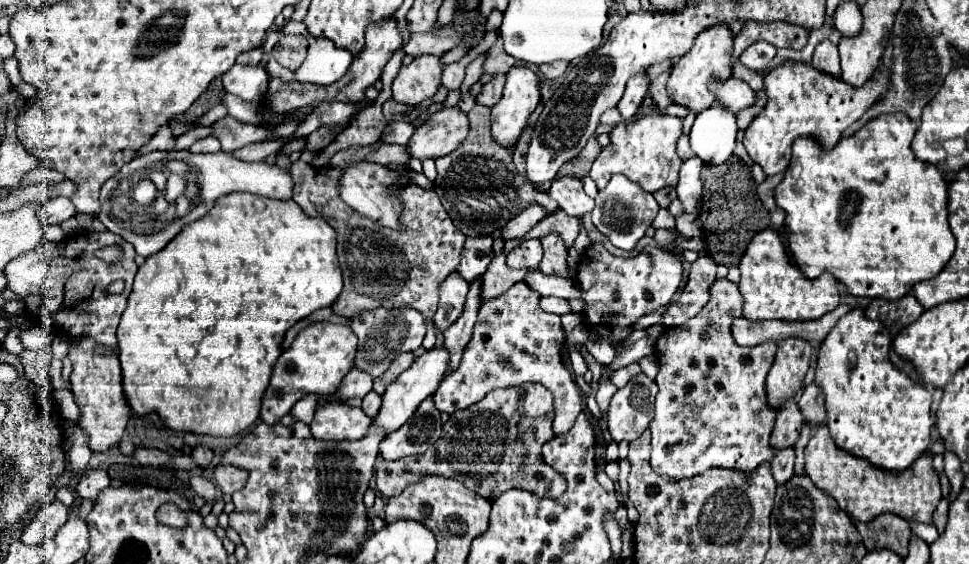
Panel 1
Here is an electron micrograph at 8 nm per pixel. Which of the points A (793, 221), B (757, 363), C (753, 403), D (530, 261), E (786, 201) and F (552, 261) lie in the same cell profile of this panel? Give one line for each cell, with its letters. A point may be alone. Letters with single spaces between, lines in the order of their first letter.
A E
B C
D
F

